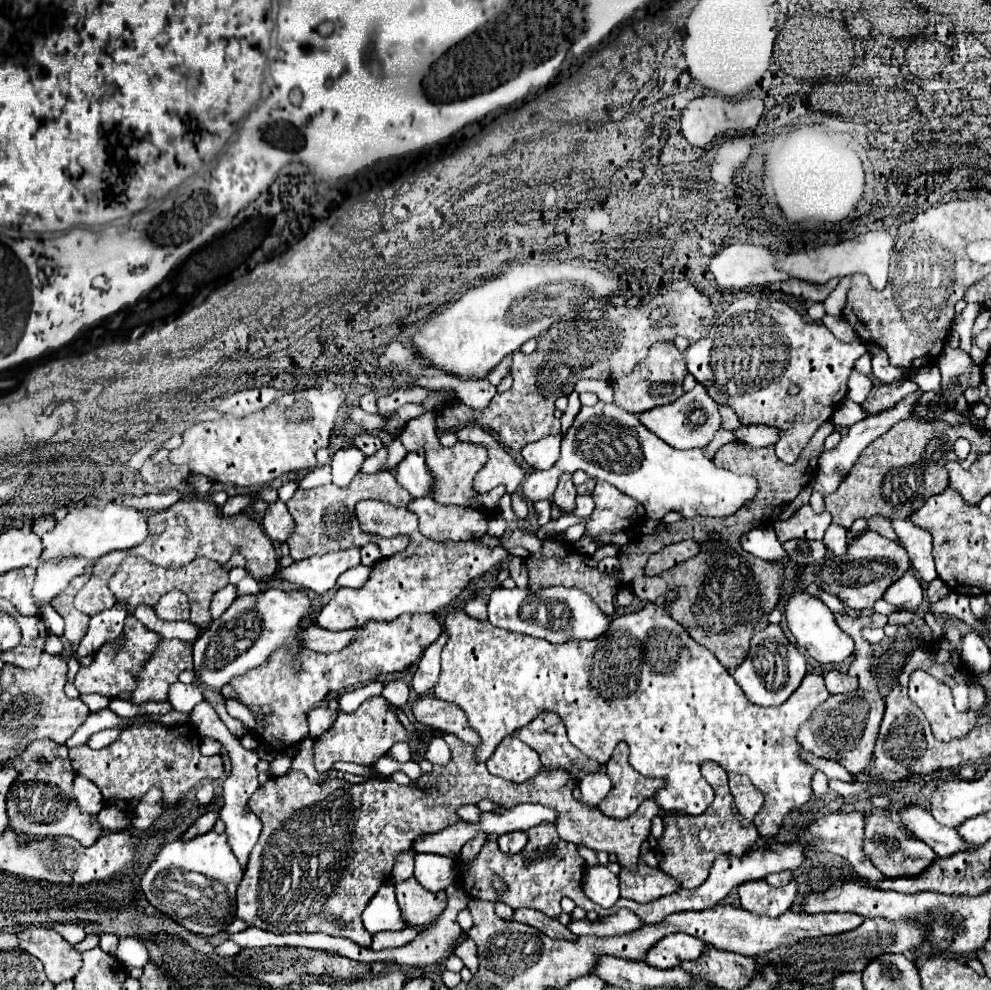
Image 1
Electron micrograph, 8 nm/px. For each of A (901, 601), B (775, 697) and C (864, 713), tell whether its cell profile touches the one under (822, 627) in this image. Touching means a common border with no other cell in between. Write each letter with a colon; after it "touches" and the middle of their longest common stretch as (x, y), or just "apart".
A: apart
B: touches (803, 652)
C: touches (845, 632)

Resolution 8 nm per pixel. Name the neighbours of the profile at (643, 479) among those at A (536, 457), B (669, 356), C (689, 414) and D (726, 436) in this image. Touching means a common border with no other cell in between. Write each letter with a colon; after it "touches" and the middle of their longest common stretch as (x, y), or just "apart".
A: touches (557, 459)
B: touches (624, 408)
C: touches (664, 440)
D: touches (705, 454)

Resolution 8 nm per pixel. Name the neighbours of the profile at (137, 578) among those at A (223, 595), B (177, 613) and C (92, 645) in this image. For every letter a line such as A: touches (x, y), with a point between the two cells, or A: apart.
A: touches (211, 601)
B: touches (181, 592)
C: touches (124, 607)

